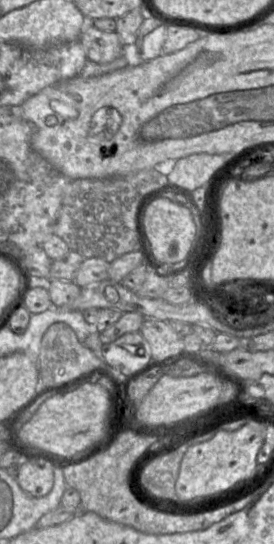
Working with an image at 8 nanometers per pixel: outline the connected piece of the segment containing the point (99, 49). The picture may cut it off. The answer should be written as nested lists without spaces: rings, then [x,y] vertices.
[[[88,23],[79,40],[87,59],[95,63],[107,64],[123,56],[123,43],[116,31],[101,31]]]

